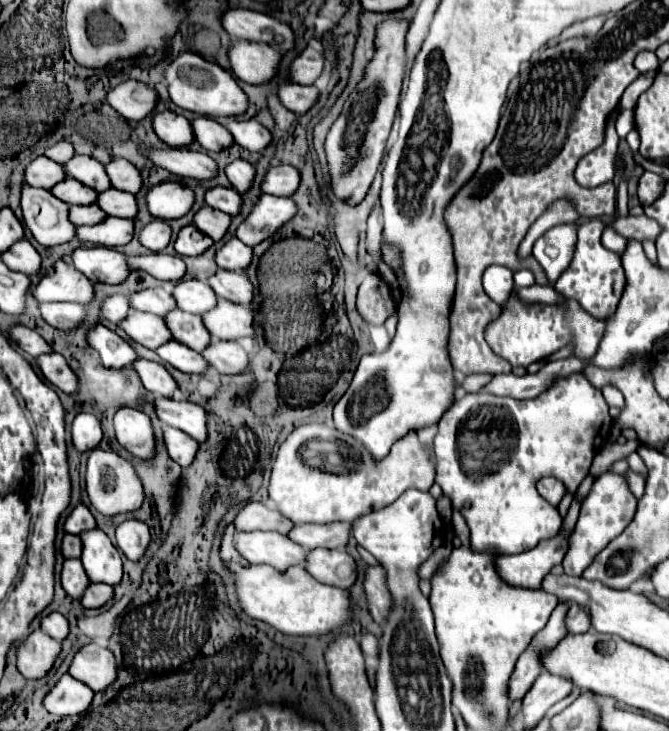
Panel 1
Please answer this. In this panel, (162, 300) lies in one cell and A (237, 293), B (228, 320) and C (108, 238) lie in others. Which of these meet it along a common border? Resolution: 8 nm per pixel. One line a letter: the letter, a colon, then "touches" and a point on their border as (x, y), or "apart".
A: apart
B: apart
C: apart

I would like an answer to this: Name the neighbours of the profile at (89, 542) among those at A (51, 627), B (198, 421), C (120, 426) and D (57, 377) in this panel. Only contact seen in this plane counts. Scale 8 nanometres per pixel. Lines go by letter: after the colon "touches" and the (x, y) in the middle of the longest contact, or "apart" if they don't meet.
A: apart
B: apart
C: apart
D: apart

